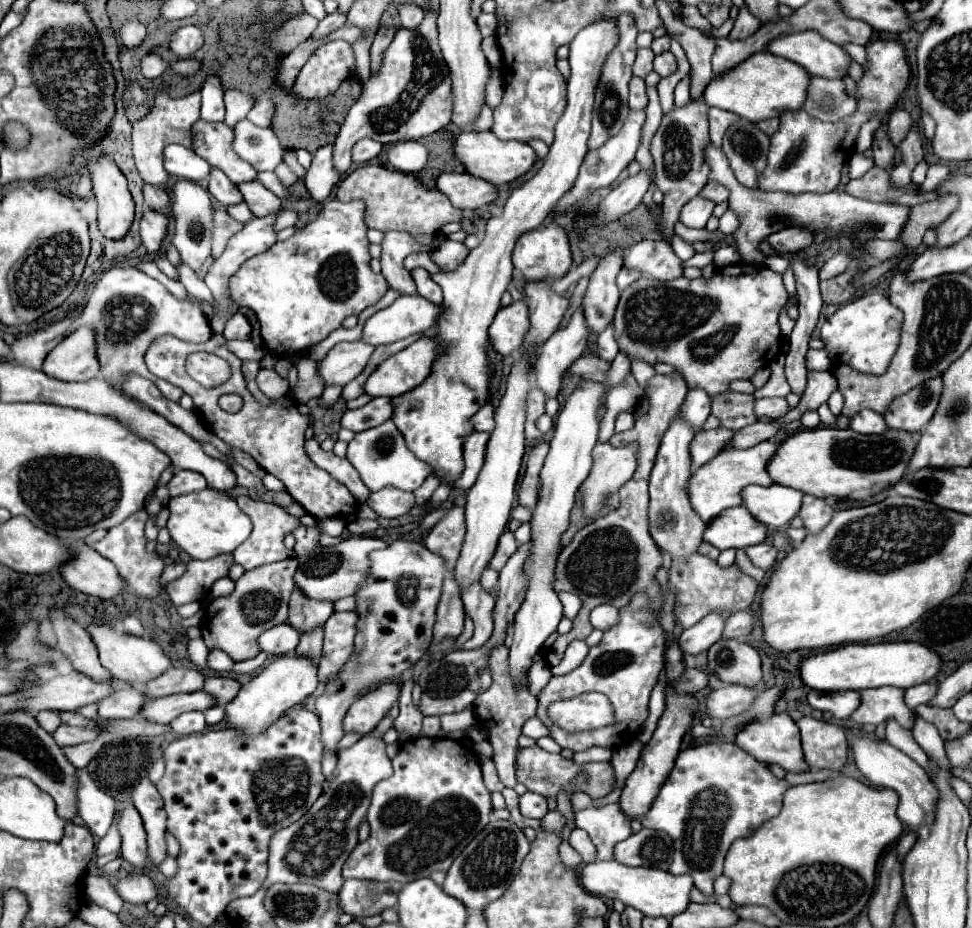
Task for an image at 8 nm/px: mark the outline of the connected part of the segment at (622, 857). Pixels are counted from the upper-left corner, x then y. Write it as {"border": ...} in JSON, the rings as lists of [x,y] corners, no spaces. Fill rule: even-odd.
{"border":[[[641,829],[615,845],[615,859],[623,865],[641,865],[667,871],[673,861],[673,841],[665,831]]]}

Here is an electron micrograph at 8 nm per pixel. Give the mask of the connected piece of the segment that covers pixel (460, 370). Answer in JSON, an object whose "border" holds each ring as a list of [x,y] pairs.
{"border":[[[595,19],[583,27],[571,41],[571,77],[567,85],[567,109],[555,127],[555,143],[539,169],[539,173],[523,183],[507,199],[503,213],[487,221],[486,234],[480,245],[472,249],[457,271],[438,272],[431,279],[443,289],[445,295],[445,319],[437,325],[437,339],[447,347],[435,361],[431,377],[399,397],[393,397],[393,423],[403,433],[413,453],[433,467],[437,477],[445,477],[449,483],[463,471],[463,437],[473,431],[469,419],[487,401],[489,389],[489,361],[485,359],[487,329],[499,311],[499,299],[511,283],[511,253],[515,241],[539,225],[553,211],[557,201],[573,187],[579,167],[587,155],[587,139],[591,131],[591,109],[595,101],[595,89],[601,79],[601,69],[607,55],[619,41],[617,19]]]}

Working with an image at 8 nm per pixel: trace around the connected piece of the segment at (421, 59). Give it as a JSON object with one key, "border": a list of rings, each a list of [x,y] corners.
{"border":[[[429,11],[419,29],[399,29],[393,43],[383,55],[379,75],[371,77],[359,97],[349,109],[345,123],[335,139],[335,167],[345,173],[351,167],[351,149],[359,139],[375,139],[379,143],[415,141],[445,129],[451,123],[453,95],[451,73],[441,55],[437,41],[437,15]]]}

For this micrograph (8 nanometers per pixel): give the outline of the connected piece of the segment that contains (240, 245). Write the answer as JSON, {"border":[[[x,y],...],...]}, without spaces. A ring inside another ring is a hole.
{"border":[[[267,215],[267,217],[255,217],[253,221],[249,221],[237,235],[229,239],[223,255],[215,259],[213,267],[209,269],[205,283],[211,289],[215,301],[219,303],[219,309],[225,315],[229,307],[229,299],[225,297],[229,277],[241,267],[241,263],[245,263],[253,255],[259,255],[275,245],[277,241],[275,219],[277,215]]]}

